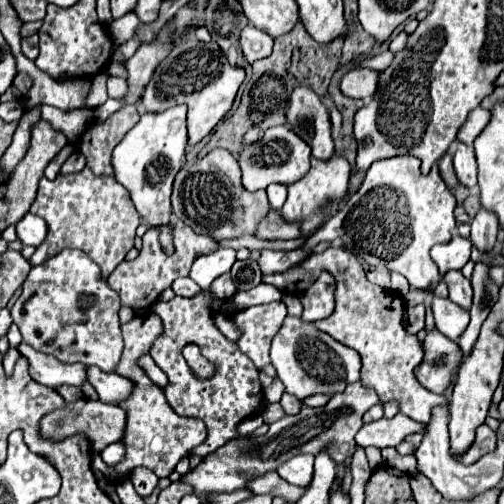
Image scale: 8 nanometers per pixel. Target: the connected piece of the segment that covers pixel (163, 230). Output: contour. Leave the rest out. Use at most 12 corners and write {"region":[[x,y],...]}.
{"region":[[172,223],[160,225],[160,245],[170,255],[172,245]]}

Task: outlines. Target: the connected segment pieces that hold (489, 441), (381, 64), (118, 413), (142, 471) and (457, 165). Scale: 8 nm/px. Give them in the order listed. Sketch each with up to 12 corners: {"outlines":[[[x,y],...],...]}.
{"outlines":[[[486,423],[476,431],[468,451],[456,455],[464,465],[472,465],[498,443],[496,431]],[[386,49],[362,61],[362,67],[382,71],[392,63],[394,53]],[[80,399],[46,415],[50,439],[84,433],[98,453],[120,441],[125,411]],[[145,467],[131,473],[140,497],[149,496],[158,485],[158,477]],[[456,145],[454,169],[466,187],[476,185],[474,147]]]}

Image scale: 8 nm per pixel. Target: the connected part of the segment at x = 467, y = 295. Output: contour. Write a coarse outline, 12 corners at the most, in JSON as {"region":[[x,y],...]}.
{"region":[[448,271],[450,301],[462,309],[472,307],[472,285],[460,271]]}

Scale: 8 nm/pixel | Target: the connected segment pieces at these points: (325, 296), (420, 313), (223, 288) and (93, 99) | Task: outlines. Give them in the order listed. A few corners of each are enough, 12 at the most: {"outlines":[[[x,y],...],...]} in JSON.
{"outlines":[[[322,271],[300,295],[302,321],[330,317],[336,279]],[[424,304],[406,308],[406,331],[417,334],[425,328]],[[230,273],[214,279],[210,289],[220,299],[232,297],[236,287]],[[108,73],[94,77],[86,107],[98,107],[108,99]]]}

